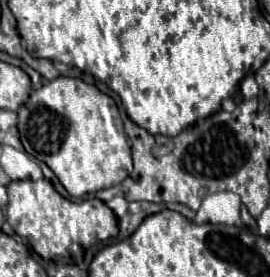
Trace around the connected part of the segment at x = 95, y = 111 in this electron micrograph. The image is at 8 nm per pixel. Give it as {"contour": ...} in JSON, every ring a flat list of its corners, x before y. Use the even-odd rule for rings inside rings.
{"contour":[[57,77,33,91,19,109,21,143,29,155,43,161,71,197,119,185,133,169,123,121,113,99,73,77]]}

